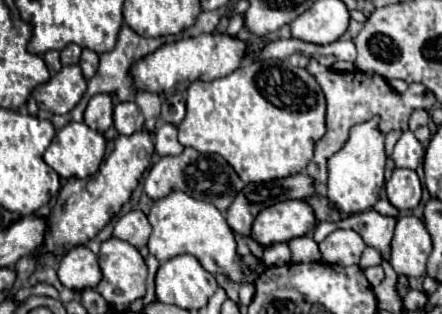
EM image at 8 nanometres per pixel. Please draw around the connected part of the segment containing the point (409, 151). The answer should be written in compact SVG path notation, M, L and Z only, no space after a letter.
M408 130L396 142L392 158L394 158L396 168L410 168L410 170L414 170L422 162L422 158L424 158L424 148L416 140L416 136Z

